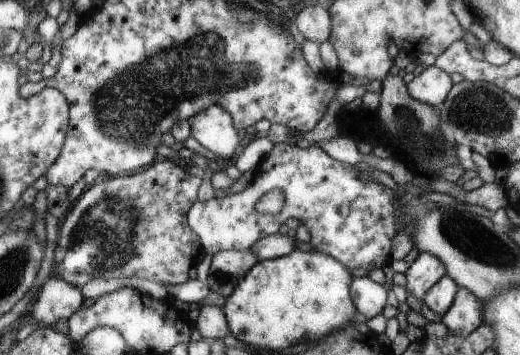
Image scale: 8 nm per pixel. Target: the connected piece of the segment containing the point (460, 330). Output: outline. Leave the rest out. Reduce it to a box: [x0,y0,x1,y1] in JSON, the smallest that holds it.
[442,287,483,338]

